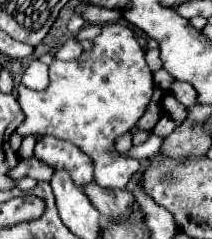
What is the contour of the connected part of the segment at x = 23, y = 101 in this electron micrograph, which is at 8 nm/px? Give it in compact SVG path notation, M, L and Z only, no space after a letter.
M111 23L103 27L103 33L93 39L93 51L85 51L75 61L53 61L49 67L49 87L45 91L33 91L25 85L19 85L19 105L25 113L25 121L19 125L17 133L25 135L55 135L59 139L67 139L75 143L85 155L91 155L95 167L95 181L107 189L123 189L132 175L140 169L140 162L132 158L124 158L115 151L115 139L125 135L131 127L139 123L143 113L147 111L147 103L153 95L153 73L145 63L145 51L133 37L133 31L123 23Z

